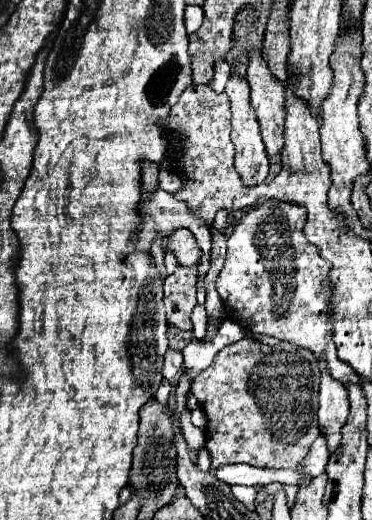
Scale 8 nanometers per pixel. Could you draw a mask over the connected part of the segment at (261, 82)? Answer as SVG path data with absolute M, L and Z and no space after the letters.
M254 49L248 59L246 79L250 83L250 105L260 121L266 151L276 155L284 143L284 85L270 73L260 49Z

